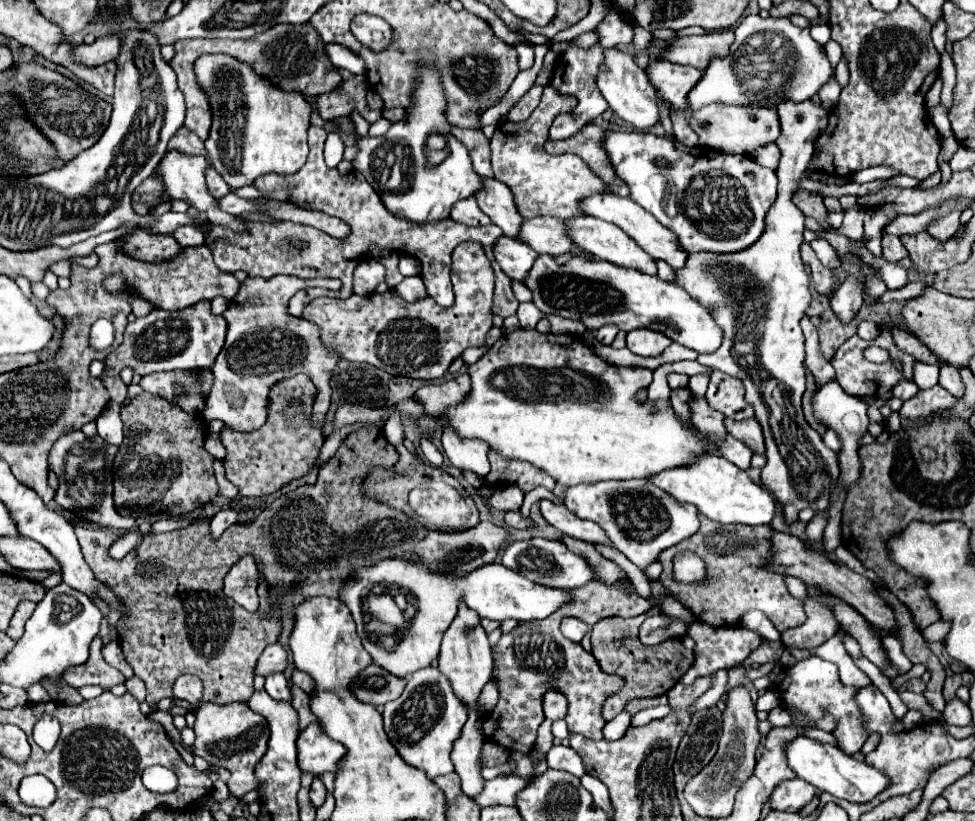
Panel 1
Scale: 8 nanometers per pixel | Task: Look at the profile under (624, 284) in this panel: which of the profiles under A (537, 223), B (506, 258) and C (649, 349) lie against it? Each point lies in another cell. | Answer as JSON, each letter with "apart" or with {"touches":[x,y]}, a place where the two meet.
{"A":{"touches":[547,253]},"B":{"touches":[530,267]},"C":{"touches":[652,330]}}

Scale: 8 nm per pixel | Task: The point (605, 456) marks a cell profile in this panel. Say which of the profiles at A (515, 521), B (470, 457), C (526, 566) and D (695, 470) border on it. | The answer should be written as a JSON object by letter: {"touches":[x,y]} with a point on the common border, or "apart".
{"A":"apart","B":{"touches":[468,438]},"C":"apart","D":{"touches":[668,468]}}

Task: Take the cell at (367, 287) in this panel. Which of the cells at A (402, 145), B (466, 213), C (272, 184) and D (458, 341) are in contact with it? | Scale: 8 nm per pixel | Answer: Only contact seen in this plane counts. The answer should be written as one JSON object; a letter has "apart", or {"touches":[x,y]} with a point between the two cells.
{"A":"apart","B":"apart","C":{"touches":[354,271]},"D":{"touches":[362,295]}}

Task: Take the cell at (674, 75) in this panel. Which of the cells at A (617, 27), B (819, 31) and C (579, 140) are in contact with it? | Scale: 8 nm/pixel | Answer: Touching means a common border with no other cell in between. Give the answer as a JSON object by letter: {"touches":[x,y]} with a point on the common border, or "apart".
{"A":"apart","B":"apart","C":"apart"}

